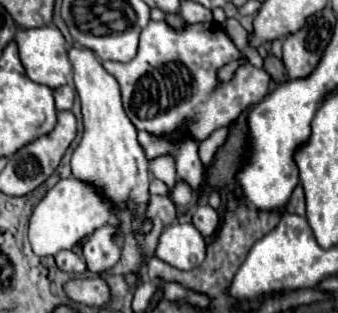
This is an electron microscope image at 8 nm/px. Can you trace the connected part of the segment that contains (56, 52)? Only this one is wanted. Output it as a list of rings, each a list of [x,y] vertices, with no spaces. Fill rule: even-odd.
[[[50,24],[50,26],[42,26],[42,28],[32,28],[32,30],[18,30],[16,44],[20,50],[20,60],[22,60],[30,80],[34,80],[36,84],[46,84],[52,90],[70,82],[72,66],[66,56],[66,40],[56,26]]]

